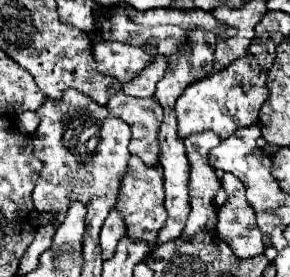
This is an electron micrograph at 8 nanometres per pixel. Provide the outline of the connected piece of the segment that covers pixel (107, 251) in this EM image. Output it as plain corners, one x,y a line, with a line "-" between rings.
113,208
101,228
101,236
99,236
99,246
103,252
103,260
109,260
117,248
119,236
125,234
125,224
121,220
121,214

